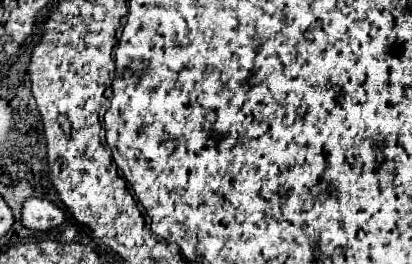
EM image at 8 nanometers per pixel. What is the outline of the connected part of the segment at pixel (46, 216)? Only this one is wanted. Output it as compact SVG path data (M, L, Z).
M29 198L21 208L21 222L29 230L51 230L65 220L65 212L49 200Z

